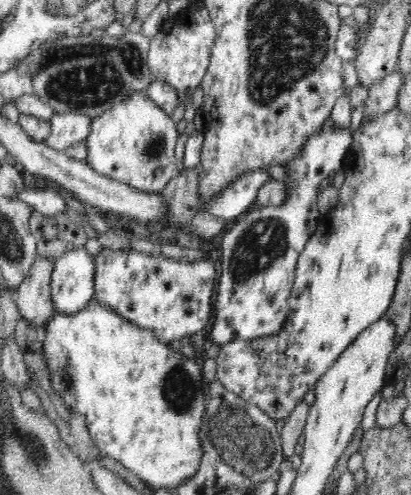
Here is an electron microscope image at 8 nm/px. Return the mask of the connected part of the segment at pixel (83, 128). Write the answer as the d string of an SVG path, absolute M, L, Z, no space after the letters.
M56 113L50 122L50 134L43 141L51 149L63 152L86 139L92 118L82 113Z

